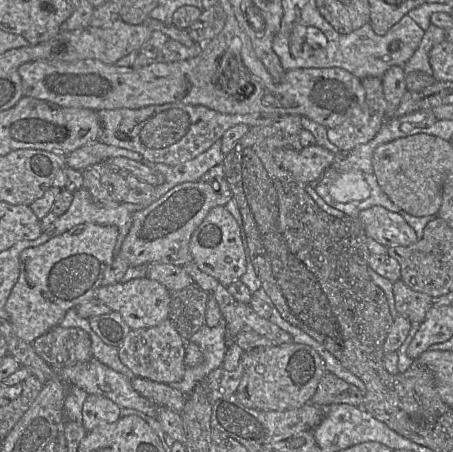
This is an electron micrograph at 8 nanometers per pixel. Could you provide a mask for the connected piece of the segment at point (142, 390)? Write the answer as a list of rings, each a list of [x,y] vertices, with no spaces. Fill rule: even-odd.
[[[136,376],[130,380],[130,384],[136,392],[156,406],[164,406],[179,413],[187,400],[186,395],[167,384]]]

